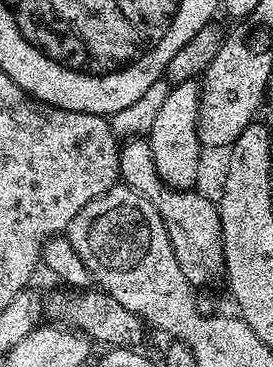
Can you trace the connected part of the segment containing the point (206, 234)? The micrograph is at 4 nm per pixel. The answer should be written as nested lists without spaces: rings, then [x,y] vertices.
[[[127,138],[119,149],[119,174],[122,183],[134,192],[140,192],[161,214],[173,254],[177,254],[177,266],[185,273],[185,278],[192,288],[202,289],[202,284],[211,284],[224,275],[223,235],[219,206],[200,190],[171,188],[157,174],[153,164],[153,154],[145,138]]]

